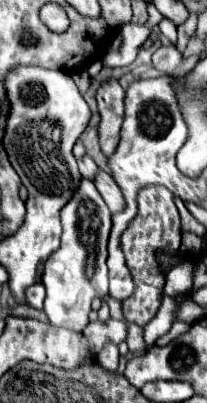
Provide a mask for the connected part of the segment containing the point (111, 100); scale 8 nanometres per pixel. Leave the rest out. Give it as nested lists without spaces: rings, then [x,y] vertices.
[[[115,78],[105,80],[97,90],[97,106],[101,114],[99,122],[99,140],[105,156],[111,156],[119,144],[119,132],[123,124],[123,100],[125,90]]]

